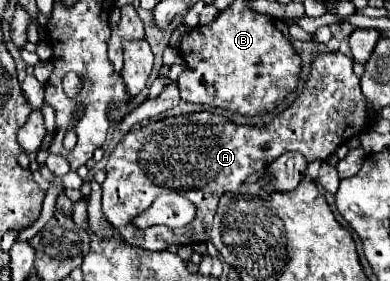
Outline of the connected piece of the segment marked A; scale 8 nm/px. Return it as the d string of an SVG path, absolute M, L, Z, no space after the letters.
M339 51L315 53L315 57L311 61L311 73L309 73L307 83L303 85L303 91L297 95L297 99L285 111L281 111L277 117L273 117L265 125L255 125L255 127L237 125L237 123L227 121L221 115L201 111L201 113L165 117L161 121L153 121L149 125L131 129L119 141L119 145L115 147L115 151L107 159L107 167L105 167L107 179L101 185L103 187L103 213L111 221L111 225L115 229L119 229L119 233L129 243L141 245L143 249L163 251L173 243L183 245L181 227L171 229L171 227L157 225L157 227L149 227L149 229L139 233L133 225L133 219L139 213L143 213L145 209L149 209L153 199L167 187L167 189L173 189L179 195L187 197L195 205L197 215L195 215L193 223L189 225L189 231L191 231L189 239L191 241L207 241L209 233L211 233L211 223L207 221L207 217L211 213L205 213L205 211L217 211L217 203L219 203L221 195L229 193L229 191L237 191L251 173L261 171L265 165L269 165L271 161L275 161L279 155L283 155L287 151L299 151L301 155L305 155L307 163L313 163L317 159L325 161L327 157L331 157L335 153L335 149L341 143L347 143L351 137L369 131L371 125L373 125L373 113L371 113L369 103L367 103L367 97L361 95L359 77L353 73L353 61Z

